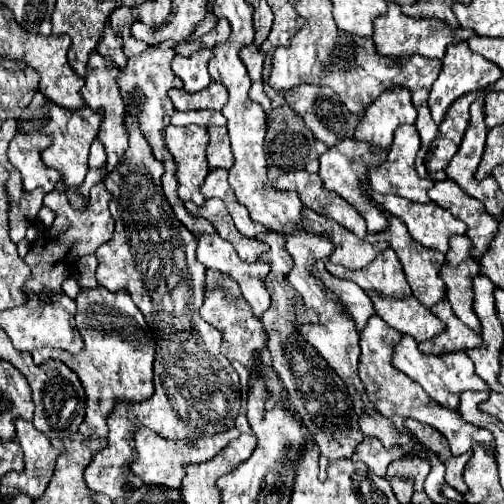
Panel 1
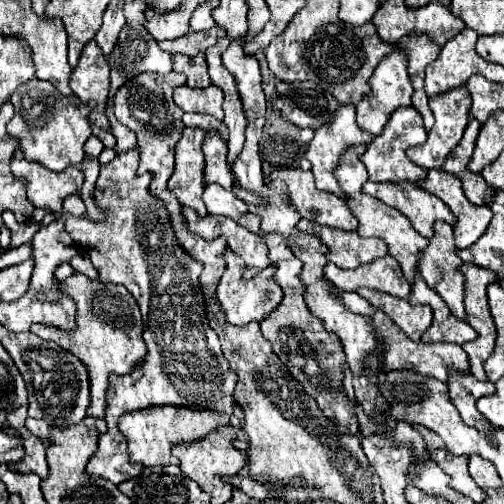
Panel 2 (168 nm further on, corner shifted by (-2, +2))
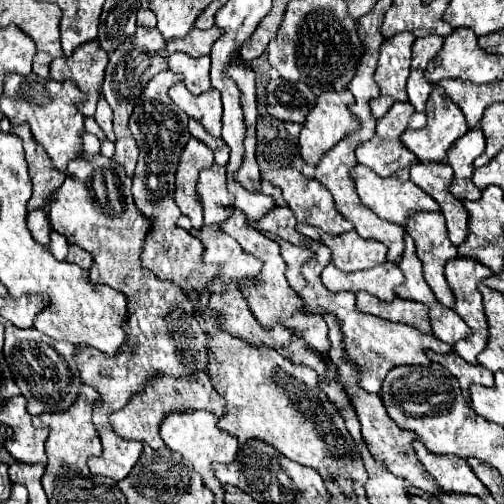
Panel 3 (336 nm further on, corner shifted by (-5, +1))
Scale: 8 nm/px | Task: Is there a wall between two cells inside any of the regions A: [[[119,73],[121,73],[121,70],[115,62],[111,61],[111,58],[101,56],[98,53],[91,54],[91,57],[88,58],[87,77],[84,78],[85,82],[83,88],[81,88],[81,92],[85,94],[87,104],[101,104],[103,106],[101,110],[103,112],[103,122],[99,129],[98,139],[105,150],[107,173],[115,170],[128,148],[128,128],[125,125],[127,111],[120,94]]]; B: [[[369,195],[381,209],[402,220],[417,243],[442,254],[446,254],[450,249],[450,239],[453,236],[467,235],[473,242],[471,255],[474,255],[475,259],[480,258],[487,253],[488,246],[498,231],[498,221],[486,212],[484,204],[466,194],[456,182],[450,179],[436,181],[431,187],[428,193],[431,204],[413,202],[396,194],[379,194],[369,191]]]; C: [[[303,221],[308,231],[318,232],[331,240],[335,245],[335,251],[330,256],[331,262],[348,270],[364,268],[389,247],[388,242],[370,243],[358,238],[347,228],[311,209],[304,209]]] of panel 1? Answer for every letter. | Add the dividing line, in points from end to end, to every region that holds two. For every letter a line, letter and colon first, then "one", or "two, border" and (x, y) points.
A: one
B: two, border (432, 203), (434, 202), (440, 207), (448, 209), (460, 219), (466, 226), (466, 234)
C: one

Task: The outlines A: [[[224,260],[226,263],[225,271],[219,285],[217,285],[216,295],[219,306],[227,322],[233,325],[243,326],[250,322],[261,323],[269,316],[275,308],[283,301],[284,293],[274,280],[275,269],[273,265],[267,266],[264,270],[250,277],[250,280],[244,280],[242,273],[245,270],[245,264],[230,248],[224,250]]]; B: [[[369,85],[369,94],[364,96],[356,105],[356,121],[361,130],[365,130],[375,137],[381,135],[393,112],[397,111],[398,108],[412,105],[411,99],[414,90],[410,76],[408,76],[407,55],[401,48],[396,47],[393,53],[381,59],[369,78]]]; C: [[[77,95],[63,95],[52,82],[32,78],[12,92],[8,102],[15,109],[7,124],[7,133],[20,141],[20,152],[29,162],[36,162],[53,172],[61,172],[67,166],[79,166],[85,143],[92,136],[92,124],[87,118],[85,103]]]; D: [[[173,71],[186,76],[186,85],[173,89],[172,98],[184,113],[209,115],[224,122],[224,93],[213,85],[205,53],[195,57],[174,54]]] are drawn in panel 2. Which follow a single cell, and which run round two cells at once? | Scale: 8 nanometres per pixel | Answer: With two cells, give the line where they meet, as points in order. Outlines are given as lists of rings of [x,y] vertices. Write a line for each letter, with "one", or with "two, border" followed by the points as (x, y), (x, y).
A: one
B: one
C: one
D: two, border (212, 83), (202, 88), (186, 85)

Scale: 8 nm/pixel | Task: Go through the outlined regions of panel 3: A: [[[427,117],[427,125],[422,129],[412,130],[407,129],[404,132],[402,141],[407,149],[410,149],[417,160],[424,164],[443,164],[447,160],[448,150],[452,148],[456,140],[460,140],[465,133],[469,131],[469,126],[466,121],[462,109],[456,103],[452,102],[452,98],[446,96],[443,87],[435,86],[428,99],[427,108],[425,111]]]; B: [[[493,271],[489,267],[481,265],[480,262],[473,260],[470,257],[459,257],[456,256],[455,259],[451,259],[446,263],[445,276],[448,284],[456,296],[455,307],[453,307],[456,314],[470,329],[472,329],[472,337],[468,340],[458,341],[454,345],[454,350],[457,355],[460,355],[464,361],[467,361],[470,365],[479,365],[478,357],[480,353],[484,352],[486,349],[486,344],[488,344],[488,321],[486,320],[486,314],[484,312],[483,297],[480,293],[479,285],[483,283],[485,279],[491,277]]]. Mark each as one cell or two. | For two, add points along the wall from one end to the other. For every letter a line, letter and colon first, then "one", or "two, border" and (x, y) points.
A: one
B: one

